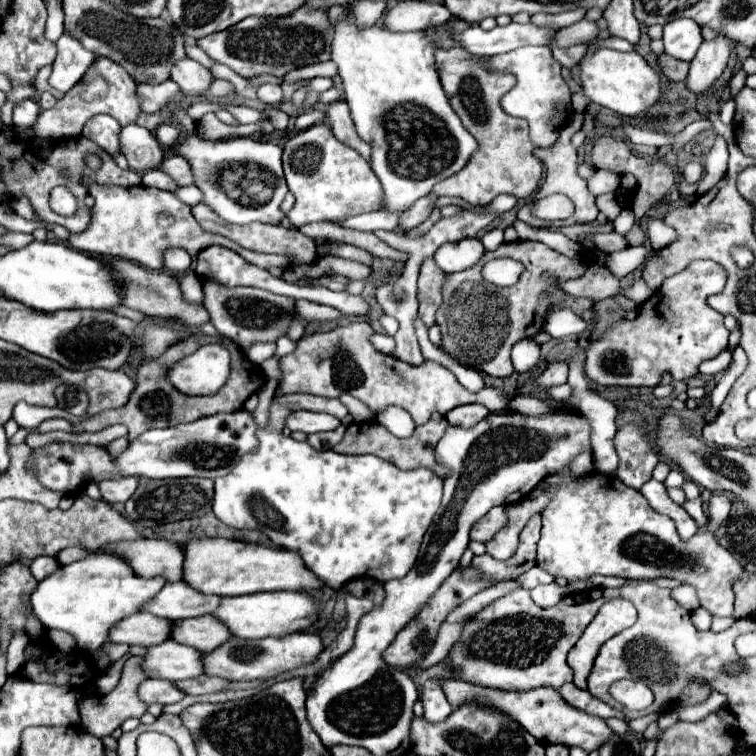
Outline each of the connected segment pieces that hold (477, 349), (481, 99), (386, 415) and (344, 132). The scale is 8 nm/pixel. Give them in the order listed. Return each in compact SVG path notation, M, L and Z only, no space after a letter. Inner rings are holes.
M516 240L504 242L492 252L484 252L484 256L468 270L458 274L446 274L442 286L442 304L436 312L436 324L440 326L440 336L446 354L456 358L460 364L476 368L478 372L506 378L514 374L514 366L510 360L510 350L516 342L524 338L536 336L546 320L546 314L552 308L560 308L566 300L566 292L558 288L558 284L550 284L544 274L548 272L558 282L580 278L586 270L586 264L580 258L568 258L542 242ZM492 258L514 258L520 260L526 270L520 280L510 288L494 288L490 296L490 284L480 284L480 270ZM550 290L550 298L542 294Z
M436 46L434 58L442 86L446 90L446 96L450 98L454 112L460 116L466 130L478 140L480 148L464 170L436 184L432 192L436 196L454 196L474 206L486 206L500 194L530 198L538 188L542 162L534 156L534 144L528 136L528 122L508 116L500 106L500 98L516 84L516 78L508 72L490 72L486 68L486 58L474 56L460 46L448 50Z
M392 406L392 408L386 408L382 414L378 414L376 416L378 418L378 422L380 424L384 424L394 436L398 436L398 438L408 438L408 436L412 436L412 432L414 432L414 422L412 422L412 418L408 416L408 412L404 412L402 408L396 408L396 406Z
M344 100L330 104L326 118L328 118L330 126L332 126L334 136L336 136L340 142L344 142L346 146L358 150L358 152L370 162L370 152L372 152L372 148L370 148L368 142L364 142L364 140L358 136L358 132L356 132L356 128L354 128L354 122L352 122L352 118L350 118L350 108L348 108L348 104L346 104Z

